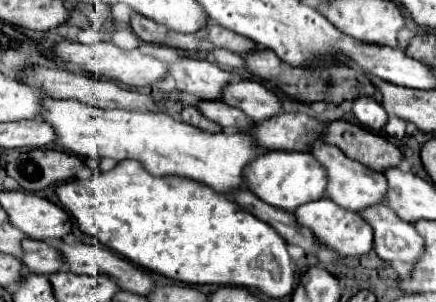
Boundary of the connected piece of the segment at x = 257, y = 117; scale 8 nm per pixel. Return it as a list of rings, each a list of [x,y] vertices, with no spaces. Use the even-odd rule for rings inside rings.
[[[239,80],[231,84],[231,88],[223,92],[223,100],[231,106],[243,108],[243,112],[255,122],[265,122],[283,110],[281,98],[257,80]]]

